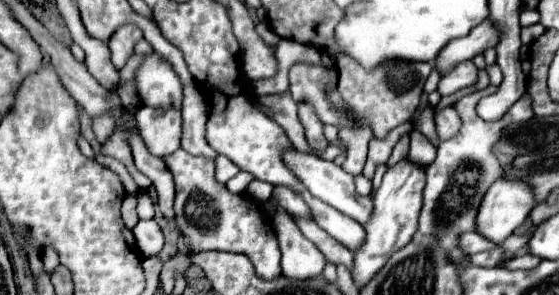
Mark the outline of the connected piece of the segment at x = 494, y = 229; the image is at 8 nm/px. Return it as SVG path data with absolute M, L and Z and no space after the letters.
M504 175L490 187L490 191L486 193L486 199L482 201L482 207L478 211L478 233L500 245L506 237L510 237L524 223L524 219L534 209L534 205L536 205L536 199L534 199L532 187L524 181Z

